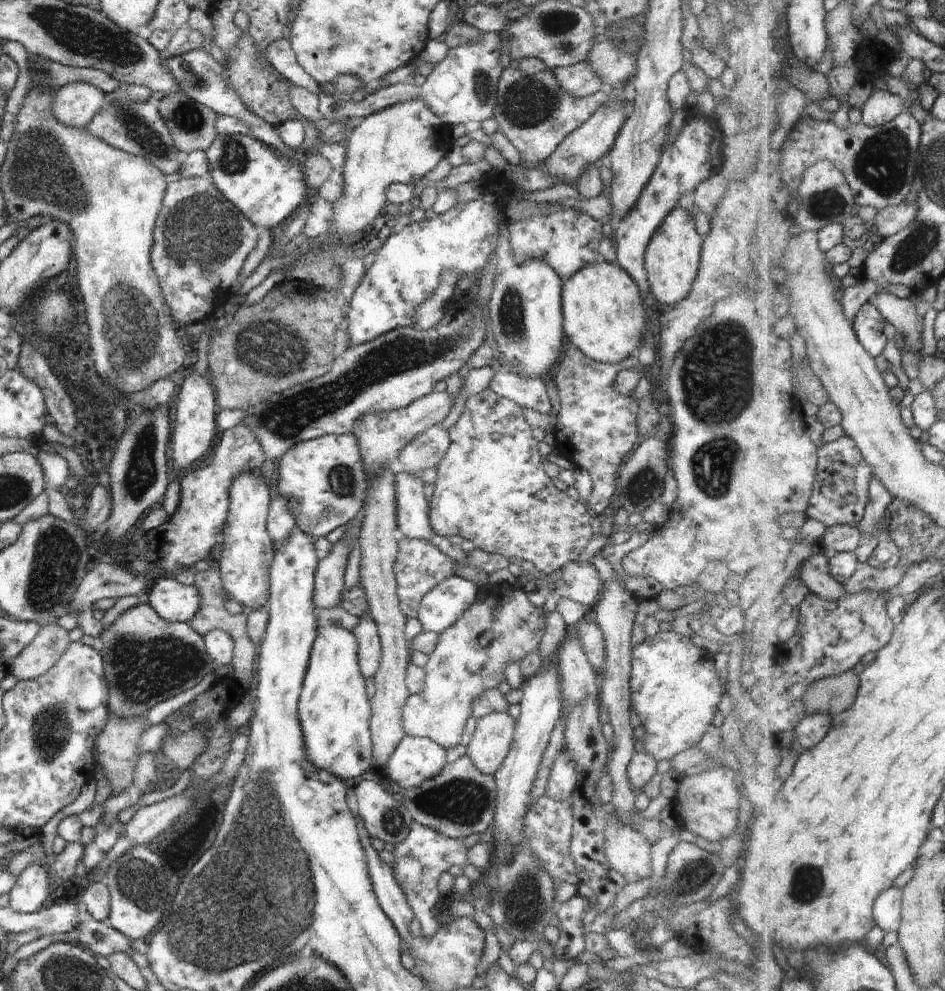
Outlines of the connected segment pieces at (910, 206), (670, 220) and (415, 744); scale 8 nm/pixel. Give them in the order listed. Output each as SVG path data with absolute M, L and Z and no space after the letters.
M915 202L902 203L879 211L875 216L873 225L877 234L885 240L902 232L909 224L914 223L916 215L919 215L919 209Z
M674 207L652 233L645 250L645 269L652 292L660 306L673 305L691 289L698 272L703 239L696 231L694 211Z
M428 737L404 738L388 759L386 772L402 789L419 787L447 765L447 750Z

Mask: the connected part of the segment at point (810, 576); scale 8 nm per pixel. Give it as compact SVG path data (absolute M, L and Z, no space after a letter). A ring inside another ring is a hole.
M823 552L815 554L803 564L799 576L811 588L812 593L837 601L848 594L844 585L831 576L830 561Z

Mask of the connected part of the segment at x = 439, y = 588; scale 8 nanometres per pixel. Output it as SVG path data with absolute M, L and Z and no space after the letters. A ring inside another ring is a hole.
M458 575L437 584L420 601L418 618L424 631L437 634L451 627L476 602L477 585Z

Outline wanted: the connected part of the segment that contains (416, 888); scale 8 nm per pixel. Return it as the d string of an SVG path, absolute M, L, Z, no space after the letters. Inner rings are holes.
M413 821L406 839L395 845L393 850L393 863L391 864L394 880L404 888L404 896L408 906L415 912L415 918L421 924L421 935L433 936L438 931L439 923L433 914L441 896L438 892L438 879L453 864L463 866L469 864L466 854L468 849L464 847L462 840L445 837L433 828Z

